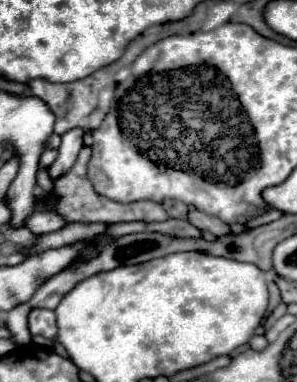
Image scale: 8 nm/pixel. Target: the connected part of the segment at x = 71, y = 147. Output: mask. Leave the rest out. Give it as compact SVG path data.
M76 127L76 129L70 129L68 133L62 135L62 145L60 145L60 155L58 159L48 167L48 173L52 179L64 175L76 161L80 149L82 149L82 135L84 135L84 129L82 127Z

